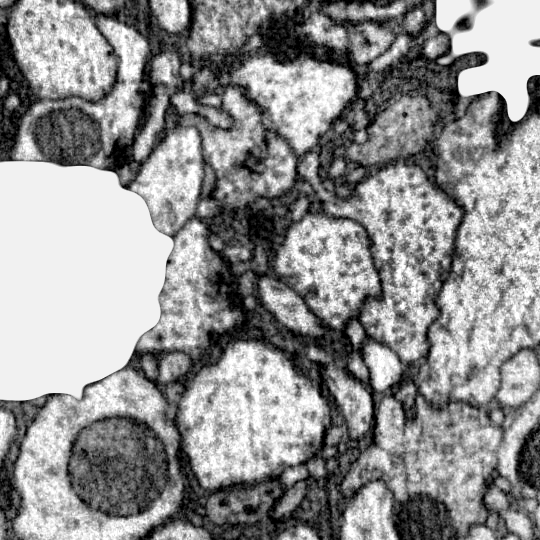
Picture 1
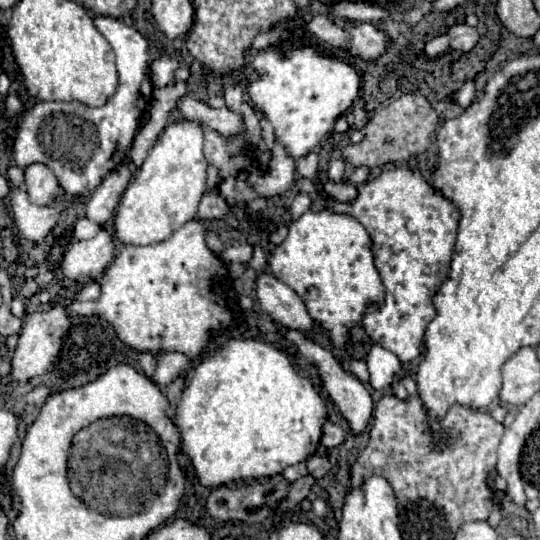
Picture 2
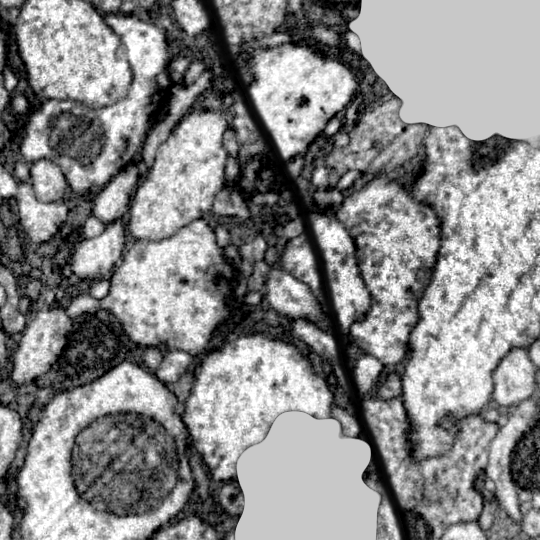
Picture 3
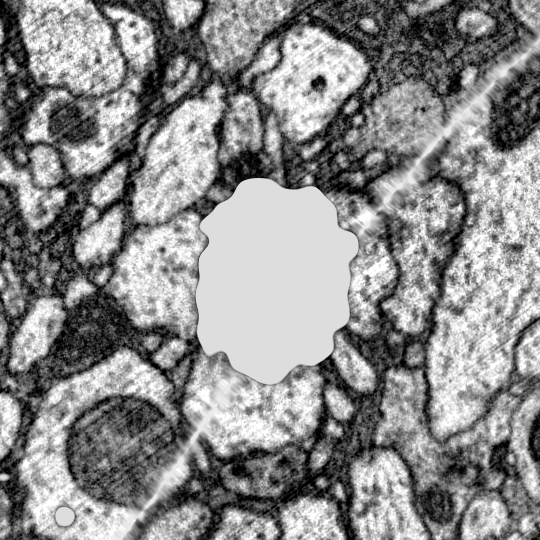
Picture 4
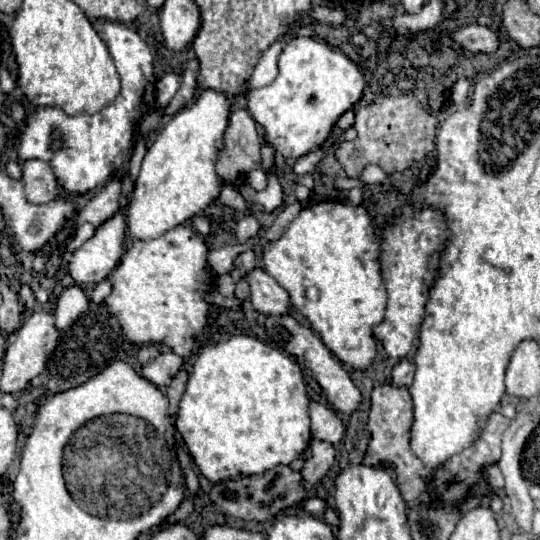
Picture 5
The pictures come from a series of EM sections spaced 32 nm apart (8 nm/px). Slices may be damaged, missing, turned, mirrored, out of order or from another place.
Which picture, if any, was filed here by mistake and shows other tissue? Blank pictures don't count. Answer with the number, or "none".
none

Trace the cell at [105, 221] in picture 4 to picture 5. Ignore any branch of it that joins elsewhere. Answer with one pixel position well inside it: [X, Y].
[91, 264]

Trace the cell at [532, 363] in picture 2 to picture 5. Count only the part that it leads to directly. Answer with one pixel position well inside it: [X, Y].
[525, 373]

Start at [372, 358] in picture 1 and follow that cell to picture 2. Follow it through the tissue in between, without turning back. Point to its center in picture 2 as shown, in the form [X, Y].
[385, 367]

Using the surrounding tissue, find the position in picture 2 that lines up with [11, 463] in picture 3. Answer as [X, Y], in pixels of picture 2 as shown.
[6, 465]

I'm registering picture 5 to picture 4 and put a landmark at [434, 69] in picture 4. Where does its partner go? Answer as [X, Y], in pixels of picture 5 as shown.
[428, 84]

